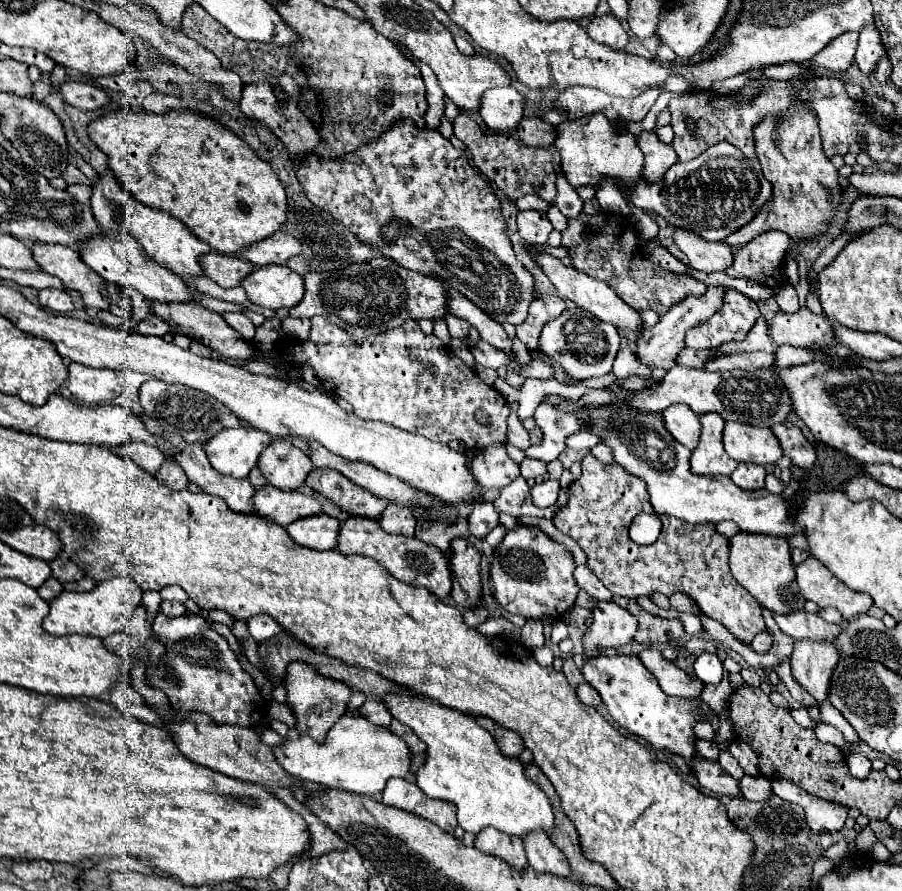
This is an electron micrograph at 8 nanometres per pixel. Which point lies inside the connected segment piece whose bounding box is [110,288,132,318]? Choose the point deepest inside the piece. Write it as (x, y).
(123, 308)

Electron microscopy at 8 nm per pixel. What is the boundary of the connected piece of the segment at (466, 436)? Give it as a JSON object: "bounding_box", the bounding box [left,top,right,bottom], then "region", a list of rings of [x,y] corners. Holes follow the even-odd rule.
{"bounding_box":[286,316,510,450],"region":[[[324,316],[312,318],[312,334],[306,342],[290,342],[286,346],[290,362],[304,366],[306,362],[312,364],[316,378],[322,382],[322,386],[346,402],[352,404],[354,414],[362,420],[380,420],[386,424],[392,424],[396,428],[402,428],[406,432],[418,432],[420,436],[426,436],[430,440],[448,444],[450,440],[458,440],[470,450],[480,450],[490,444],[504,444],[506,442],[506,418],[510,414],[508,402],[504,396],[494,390],[492,386],[486,386],[478,374],[468,368],[450,348],[448,344],[440,342],[436,336],[426,336],[420,332],[418,322],[404,322],[398,328],[386,330],[384,334],[376,334],[372,338],[364,338],[360,342],[352,340],[352,336],[342,330],[340,326],[326,324]],[[478,408],[484,408],[490,414],[490,424],[482,426],[474,420],[474,412]]]}

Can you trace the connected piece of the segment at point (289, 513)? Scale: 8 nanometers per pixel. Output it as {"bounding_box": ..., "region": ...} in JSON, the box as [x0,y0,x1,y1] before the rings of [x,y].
{"bounding_box":[252,484,322,526],"region":[[[264,484],[262,488],[256,488],[256,494],[252,496],[252,504],[256,514],[270,518],[280,526],[288,526],[298,518],[322,512],[322,506],[312,496],[306,496],[296,490],[284,492],[272,484]]]}

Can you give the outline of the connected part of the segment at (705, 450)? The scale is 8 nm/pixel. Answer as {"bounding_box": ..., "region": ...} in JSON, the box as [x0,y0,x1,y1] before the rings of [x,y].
{"bounding_box":[690,414,738,476],"region":[[[702,414],[700,416],[702,424],[702,436],[698,448],[692,452],[690,464],[694,474],[708,474],[708,476],[730,476],[738,462],[730,460],[724,446],[722,446],[722,430],[724,430],[724,420],[720,414]]]}

